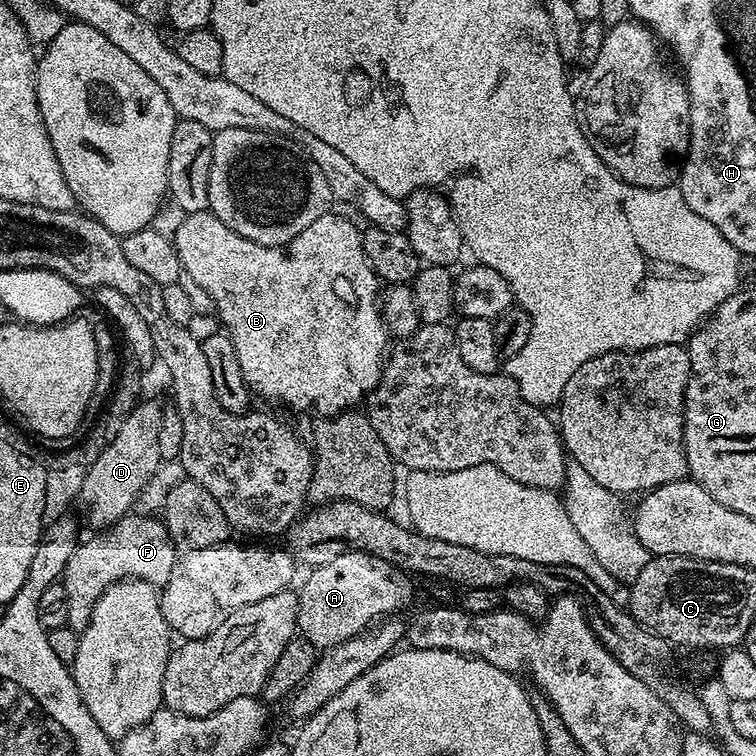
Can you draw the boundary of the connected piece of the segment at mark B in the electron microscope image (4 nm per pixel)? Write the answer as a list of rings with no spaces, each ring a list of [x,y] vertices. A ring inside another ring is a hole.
[[[211,210],[187,213],[174,237],[183,275],[189,276],[195,287],[201,288],[212,297],[215,304],[215,315],[223,331],[227,332],[234,342],[234,354],[238,354],[238,366],[242,366],[242,378],[246,378],[249,389],[255,395],[257,392],[258,395],[274,400],[278,404],[285,404],[286,407],[293,408],[296,412],[308,412],[313,408],[314,411],[320,412],[316,414],[321,417],[335,416],[338,412],[355,409],[359,405],[356,403],[359,400],[361,403],[375,388],[380,381],[382,365],[386,359],[386,349],[389,347],[388,336],[390,337],[389,329],[381,313],[381,305],[378,303],[378,294],[376,298],[376,291],[382,288],[382,281],[376,275],[371,260],[364,252],[364,238],[361,229],[356,229],[344,216],[332,215],[325,214],[322,218],[318,218],[318,222],[310,222],[310,226],[306,226],[306,230],[298,234],[298,238],[294,238],[283,248],[264,248],[252,240],[242,238],[234,230],[226,227]]]

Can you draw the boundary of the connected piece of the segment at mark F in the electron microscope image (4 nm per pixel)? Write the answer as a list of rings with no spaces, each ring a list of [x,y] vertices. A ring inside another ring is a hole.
[[[129,514],[116,524],[97,531],[97,536],[81,539],[70,562],[66,562],[62,587],[66,606],[67,627],[77,634],[84,633],[91,621],[92,608],[102,598],[103,592],[123,580],[143,580],[148,584],[163,586],[178,559],[177,545],[163,519]]]

